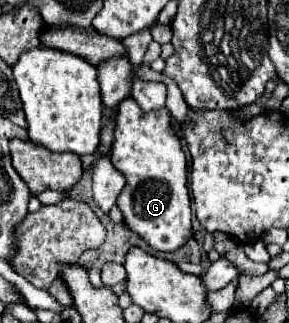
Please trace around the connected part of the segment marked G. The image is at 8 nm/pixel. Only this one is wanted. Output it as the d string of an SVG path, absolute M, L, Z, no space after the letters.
M126 98L116 108L116 128L114 128L114 142L110 150L112 164L124 174L126 186L122 194L118 196L118 208L122 210L126 218L126 226L134 230L140 238L144 238L154 250L162 252L174 252L178 250L190 236L192 236L192 200L188 190L188 164L186 156L182 152L180 138L176 136L170 112L166 108L154 110L154 112L142 112L142 108L134 102L134 98Z

